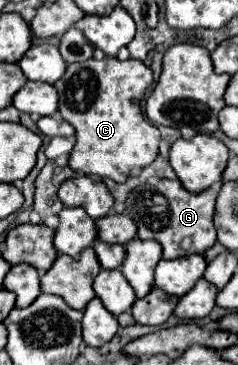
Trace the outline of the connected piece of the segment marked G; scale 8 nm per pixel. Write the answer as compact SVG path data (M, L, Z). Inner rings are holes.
M160 179L156 185L144 183L140 187L136 187L134 191L128 193L126 197L126 215L134 219L136 227L138 227L138 237L140 239L154 239L162 245L164 249L164 259L176 259L182 257L187 253L206 253L214 243L216 243L216 229L212 223L212 215L214 215L214 203L216 203L216 189L206 189L202 193L190 193L182 187L182 183L178 179ZM182 239L189 239L192 241L189 251L184 252L180 243Z

